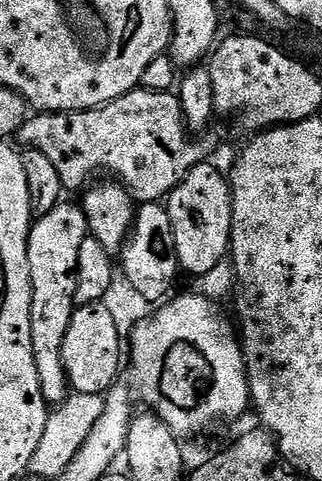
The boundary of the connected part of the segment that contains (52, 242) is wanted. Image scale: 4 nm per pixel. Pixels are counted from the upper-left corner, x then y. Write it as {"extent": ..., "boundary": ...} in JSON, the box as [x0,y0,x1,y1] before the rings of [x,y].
{"extent":[28,203,89,406],"boundary":[[[61,203],[46,215],[35,218],[28,236],[32,302],[30,303],[30,335],[34,339],[34,363],[38,367],[38,383],[49,406],[61,405],[70,396],[68,376],[62,363],[62,343],[70,327],[72,313],[78,308],[78,251],[89,237],[88,220],[79,204]]]}

